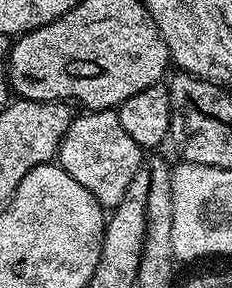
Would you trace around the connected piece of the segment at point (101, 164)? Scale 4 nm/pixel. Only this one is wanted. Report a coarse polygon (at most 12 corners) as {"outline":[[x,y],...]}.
{"outline":[[118,111],[72,119],[57,163],[113,210],[145,152]]}

